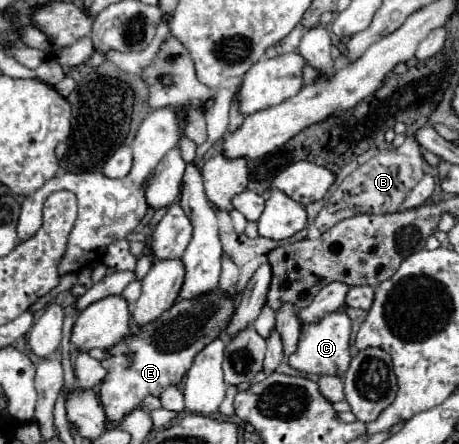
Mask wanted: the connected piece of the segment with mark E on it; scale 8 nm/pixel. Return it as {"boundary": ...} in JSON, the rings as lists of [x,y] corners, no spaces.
{"boundary":[[[215,289],[195,299],[181,299],[169,307],[159,319],[139,327],[135,335],[127,335],[117,345],[105,349],[109,359],[101,359],[101,365],[107,369],[105,379],[99,387],[99,401],[105,409],[107,421],[117,425],[123,417],[143,405],[147,395],[159,397],[167,387],[179,385],[183,375],[189,371],[195,355],[207,347],[207,343],[219,339],[239,303],[239,295]]]}

